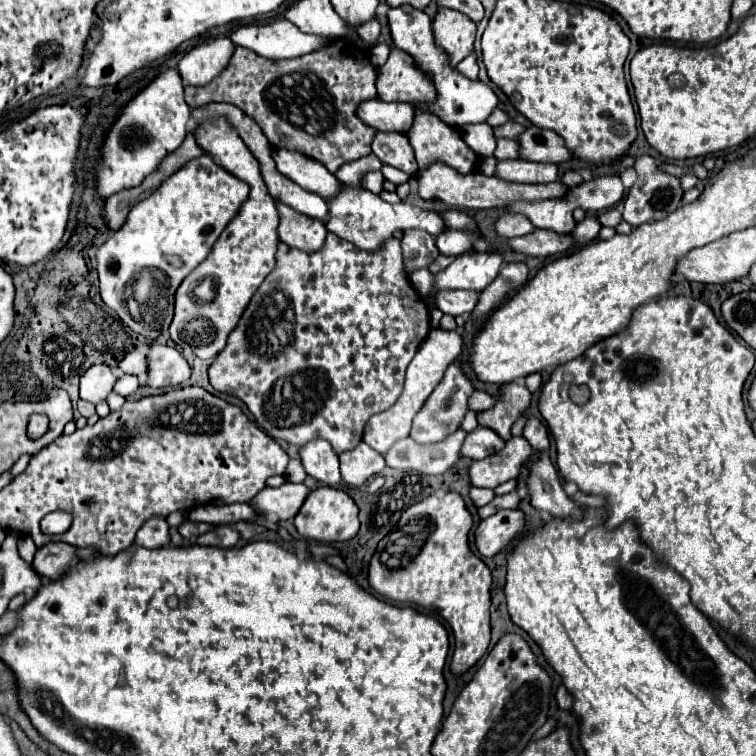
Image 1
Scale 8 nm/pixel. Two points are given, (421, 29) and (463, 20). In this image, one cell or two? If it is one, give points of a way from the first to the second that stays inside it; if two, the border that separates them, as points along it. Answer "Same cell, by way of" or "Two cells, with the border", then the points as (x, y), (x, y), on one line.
Two cells, with the border (432, 17), (432, 28), (437, 45), (439, 47), (442, 47), (449, 54), (450, 64), (453, 67), (456, 67)

